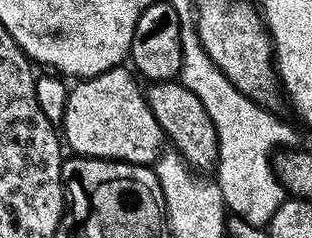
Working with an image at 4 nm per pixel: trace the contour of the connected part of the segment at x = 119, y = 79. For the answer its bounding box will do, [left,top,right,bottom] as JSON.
[60,68,167,166]

